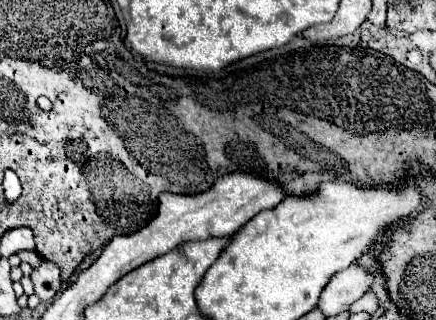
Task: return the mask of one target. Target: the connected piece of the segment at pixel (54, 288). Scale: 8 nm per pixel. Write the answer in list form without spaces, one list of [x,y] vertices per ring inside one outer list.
[[[41,261],[37,269],[31,273],[31,281],[35,287],[35,295],[41,301],[51,301],[57,291],[61,289],[61,277],[59,277],[59,267],[53,261]]]

